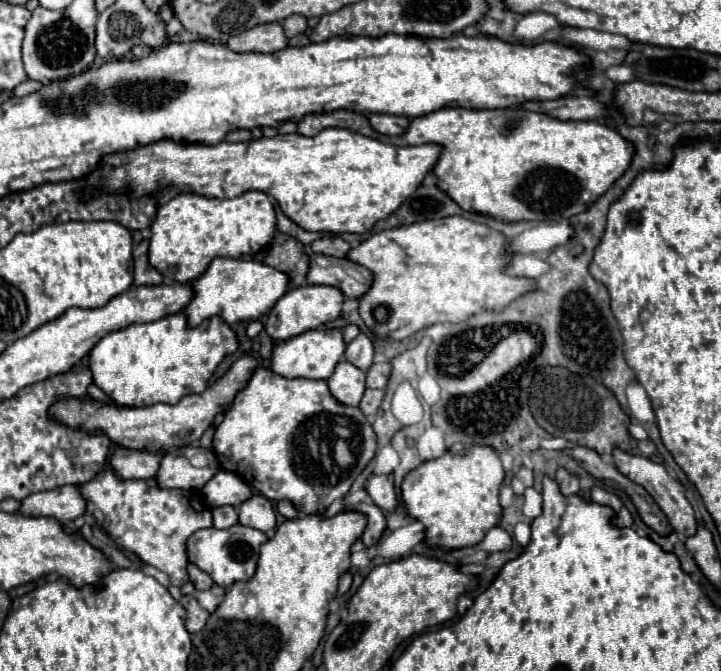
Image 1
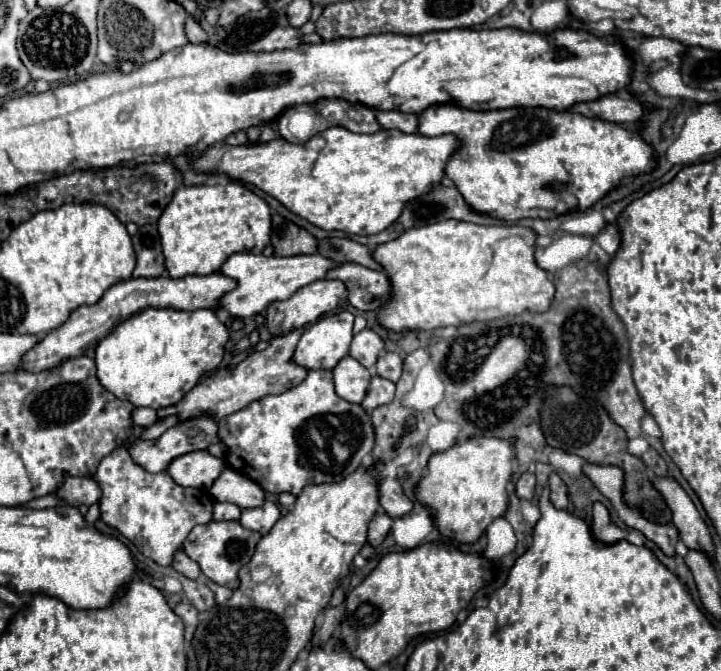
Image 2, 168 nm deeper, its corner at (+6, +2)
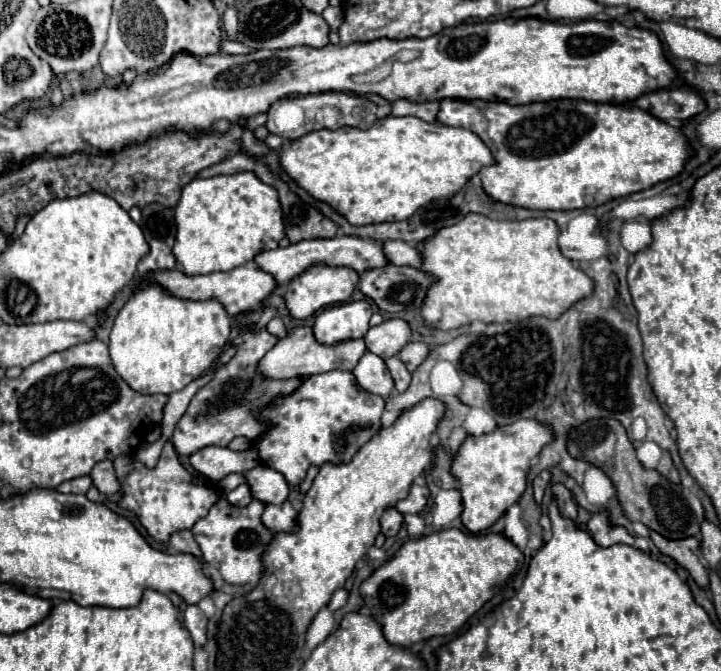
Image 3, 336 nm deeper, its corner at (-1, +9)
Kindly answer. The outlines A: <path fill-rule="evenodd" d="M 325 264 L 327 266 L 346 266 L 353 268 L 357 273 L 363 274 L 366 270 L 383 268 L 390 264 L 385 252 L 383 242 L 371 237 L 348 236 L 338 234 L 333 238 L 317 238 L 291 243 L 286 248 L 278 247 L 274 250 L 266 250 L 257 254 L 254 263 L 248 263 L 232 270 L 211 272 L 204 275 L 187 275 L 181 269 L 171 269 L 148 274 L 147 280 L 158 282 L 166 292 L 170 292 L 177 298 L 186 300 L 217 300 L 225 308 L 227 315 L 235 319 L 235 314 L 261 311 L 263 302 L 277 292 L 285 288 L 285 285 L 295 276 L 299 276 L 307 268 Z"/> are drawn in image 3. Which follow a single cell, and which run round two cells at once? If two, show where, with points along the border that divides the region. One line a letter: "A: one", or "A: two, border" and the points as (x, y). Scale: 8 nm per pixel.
A: two, border (254, 263), (268, 271), (279, 288)

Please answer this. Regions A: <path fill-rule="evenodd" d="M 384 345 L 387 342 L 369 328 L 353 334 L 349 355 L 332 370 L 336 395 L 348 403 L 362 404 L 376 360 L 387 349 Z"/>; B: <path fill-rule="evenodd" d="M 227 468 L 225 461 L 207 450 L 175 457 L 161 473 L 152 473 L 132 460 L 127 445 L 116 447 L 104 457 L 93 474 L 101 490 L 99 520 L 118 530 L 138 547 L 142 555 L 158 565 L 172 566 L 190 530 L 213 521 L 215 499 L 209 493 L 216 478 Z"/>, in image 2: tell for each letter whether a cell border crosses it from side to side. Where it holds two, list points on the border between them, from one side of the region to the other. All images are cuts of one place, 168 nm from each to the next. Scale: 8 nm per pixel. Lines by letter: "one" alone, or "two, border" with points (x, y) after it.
A: two, border (349, 353), (360, 363), (371, 371)
B: two, border (166, 470), (182, 486), (202, 487), (208, 490)

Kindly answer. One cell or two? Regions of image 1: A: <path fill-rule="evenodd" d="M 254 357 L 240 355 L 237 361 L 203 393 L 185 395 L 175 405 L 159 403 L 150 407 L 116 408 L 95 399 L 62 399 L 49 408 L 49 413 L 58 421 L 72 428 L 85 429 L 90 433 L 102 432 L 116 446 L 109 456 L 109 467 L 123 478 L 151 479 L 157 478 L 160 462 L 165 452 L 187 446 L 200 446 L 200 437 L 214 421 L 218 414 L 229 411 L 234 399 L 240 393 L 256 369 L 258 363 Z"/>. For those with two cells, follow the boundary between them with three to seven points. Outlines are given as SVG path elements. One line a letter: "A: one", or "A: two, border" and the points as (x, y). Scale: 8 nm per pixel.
A: two, border (116, 447), (151, 451), (161, 450), (164, 452)

